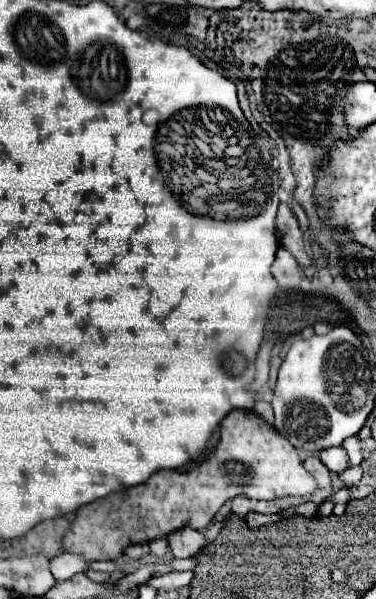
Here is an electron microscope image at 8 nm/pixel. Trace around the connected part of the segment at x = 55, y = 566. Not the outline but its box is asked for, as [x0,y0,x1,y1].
[50,553,90,581]

